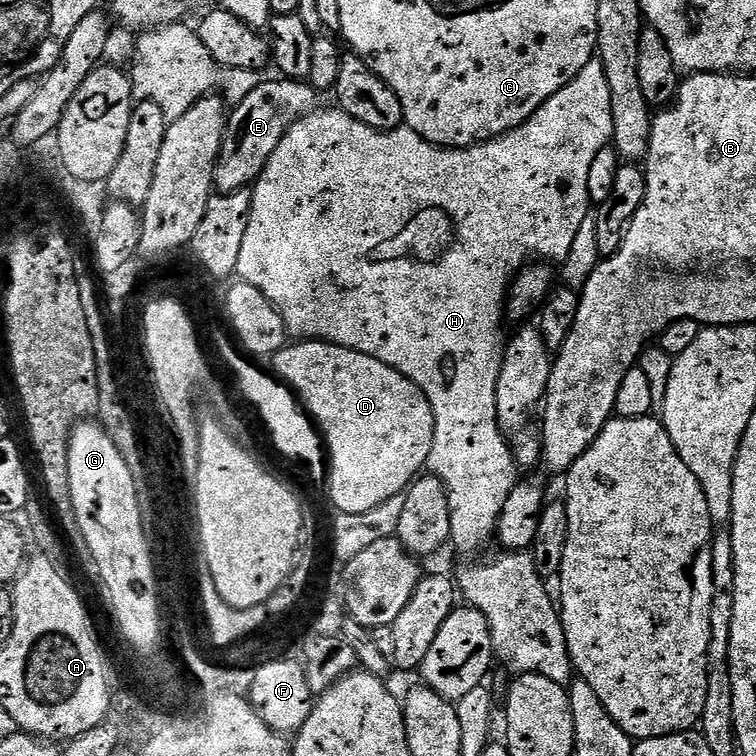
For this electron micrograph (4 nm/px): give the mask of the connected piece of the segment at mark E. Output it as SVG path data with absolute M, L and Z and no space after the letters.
M275 78L247 89L226 120L224 141L218 154L212 183L217 193L237 192L255 184L278 142L302 116L317 111L318 93L306 82Z

